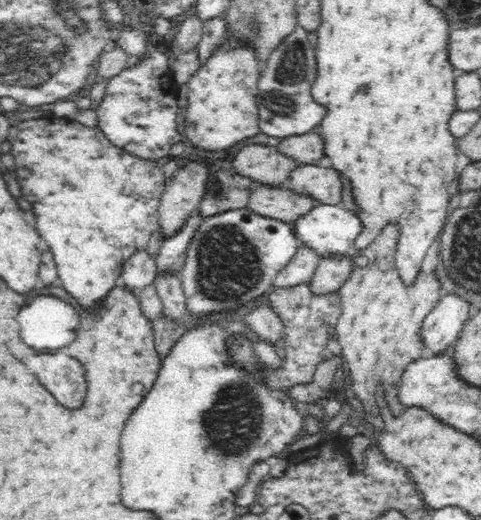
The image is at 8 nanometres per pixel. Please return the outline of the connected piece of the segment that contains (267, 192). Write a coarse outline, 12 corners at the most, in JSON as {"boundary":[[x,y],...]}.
{"boundary":[[258,184],[247,208],[294,224],[316,205],[311,196]]}

